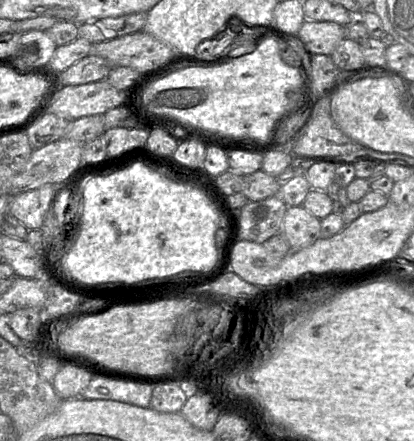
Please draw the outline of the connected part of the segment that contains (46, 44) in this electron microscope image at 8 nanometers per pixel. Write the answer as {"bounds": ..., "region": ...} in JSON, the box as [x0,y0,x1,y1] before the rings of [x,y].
{"bounds":[6,31,57,70],"region":[[[27,31],[21,34],[19,47],[14,55],[6,55],[8,67],[16,70],[42,69],[48,64],[57,48],[46,31]]]}

